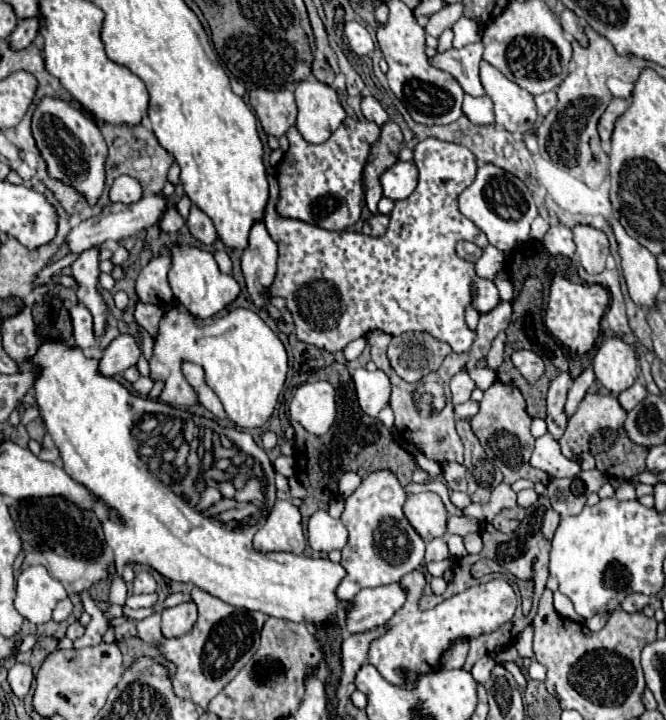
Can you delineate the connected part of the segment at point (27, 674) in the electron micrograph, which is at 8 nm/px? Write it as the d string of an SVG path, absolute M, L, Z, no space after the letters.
M16 663L8 673L8 683L10 683L14 695L20 699L24 699L24 695L30 691L32 681L34 681L34 671L26 663Z

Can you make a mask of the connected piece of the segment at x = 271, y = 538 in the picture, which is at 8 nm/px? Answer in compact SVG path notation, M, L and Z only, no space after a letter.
M276 501L266 525L254 535L258 551L288 551L300 555L306 547L300 511L290 501Z

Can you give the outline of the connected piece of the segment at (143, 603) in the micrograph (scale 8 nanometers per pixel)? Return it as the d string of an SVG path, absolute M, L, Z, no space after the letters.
M150 593L150 595L130 595L126 599L126 607L132 607L132 609L142 609L142 607L152 607L156 603L156 593Z

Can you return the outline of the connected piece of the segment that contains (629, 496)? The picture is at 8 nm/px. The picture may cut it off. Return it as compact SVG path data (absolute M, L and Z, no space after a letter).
M629 482L618 487L616 489L615 496L618 500L621 500L621 501L637 499L634 484Z

